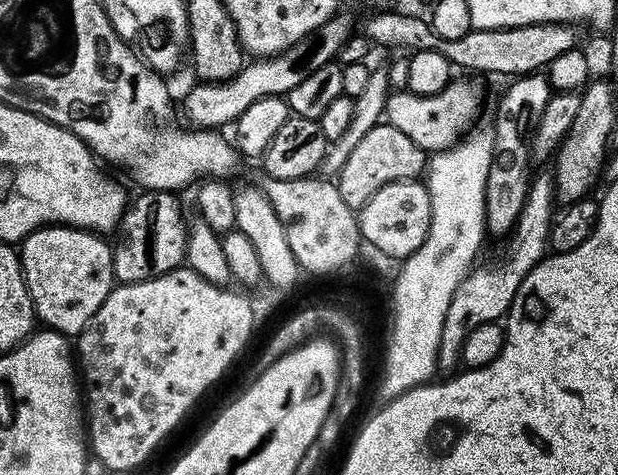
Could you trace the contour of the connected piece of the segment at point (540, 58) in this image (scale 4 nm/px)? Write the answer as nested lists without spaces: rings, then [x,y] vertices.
[[[567,23],[528,24],[504,29],[473,28],[461,39],[441,40],[438,50],[455,68],[508,75],[507,77],[526,76],[547,68],[552,59],[564,51],[577,48],[579,42],[575,31],[575,26]]]

